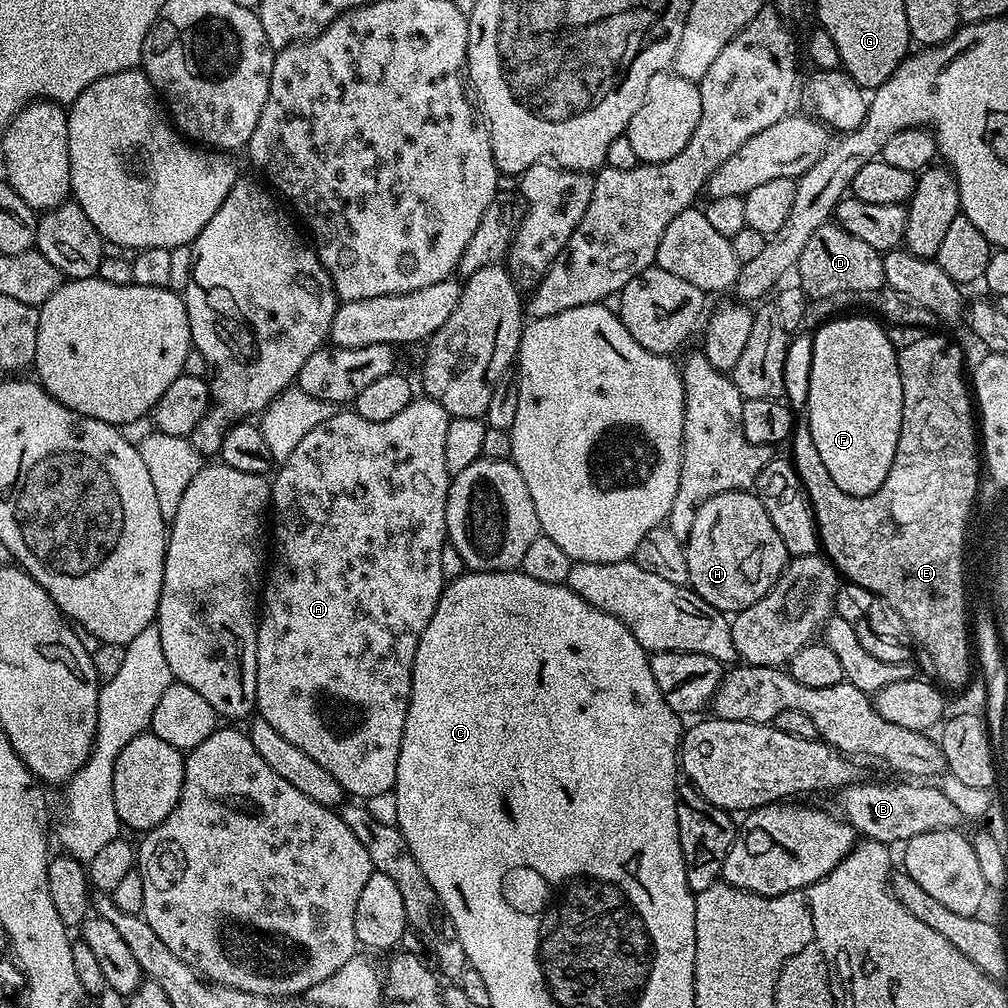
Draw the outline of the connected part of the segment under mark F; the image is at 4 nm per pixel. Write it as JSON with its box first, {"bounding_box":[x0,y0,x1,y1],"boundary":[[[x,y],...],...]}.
{"bounding_box":[808,316,902,496],"boundary":[[[844,316],[841,320],[832,320],[829,324],[822,325],[812,340],[812,365],[808,368],[808,429],[814,438],[814,446],[818,446],[818,458],[822,458],[826,474],[834,478],[834,486],[838,486],[838,490],[851,496],[869,496],[879,490],[882,482],[886,482],[886,474],[890,474],[894,454],[898,450],[898,434],[902,426],[902,378],[896,361],[898,348],[897,345],[892,345],[891,338],[884,333],[885,325],[877,320],[871,320],[868,316]]]}

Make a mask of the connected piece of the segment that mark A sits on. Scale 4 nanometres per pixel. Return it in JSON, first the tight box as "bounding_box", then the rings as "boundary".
{"bounding_box":[256,394,450,798],"boundary":[[[423,394],[417,395],[406,406],[406,410],[402,410],[402,414],[394,414],[394,418],[386,418],[386,422],[370,422],[366,418],[362,418],[355,410],[336,410],[333,411],[330,418],[326,418],[326,422],[322,422],[322,426],[314,426],[314,430],[310,430],[310,434],[306,434],[306,438],[302,438],[302,442],[298,442],[298,446],[294,446],[294,454],[290,454],[279,465],[278,471],[275,473],[276,481],[273,479],[270,484],[270,516],[276,519],[276,525],[271,525],[270,540],[276,545],[271,545],[270,548],[270,567],[266,572],[266,579],[262,584],[262,615],[258,620],[256,629],[256,707],[259,719],[270,722],[270,726],[274,726],[274,730],[278,730],[278,734],[282,734],[282,738],[286,738],[286,742],[294,742],[294,746],[298,746],[298,750],[303,750],[305,754],[310,754],[310,758],[314,758],[314,762],[318,762],[318,766],[322,766],[322,770],[330,770],[330,774],[334,774],[334,778],[338,778],[340,785],[344,787],[345,793],[352,798],[367,798],[374,794],[382,794],[383,792],[391,792],[396,786],[396,771],[398,770],[398,754],[402,746],[402,730],[406,726],[406,710],[410,702],[410,694],[412,693],[412,667],[414,666],[414,654],[418,650],[418,642],[422,630],[430,622],[430,618],[434,614],[434,610],[438,606],[438,598],[444,593],[446,581],[442,574],[442,546],[448,540],[448,527],[446,526],[446,502],[448,501],[448,485],[450,483],[450,473],[446,466],[446,430],[448,429],[448,421],[450,417],[445,408],[438,406],[438,402],[434,402],[430,397]]]}

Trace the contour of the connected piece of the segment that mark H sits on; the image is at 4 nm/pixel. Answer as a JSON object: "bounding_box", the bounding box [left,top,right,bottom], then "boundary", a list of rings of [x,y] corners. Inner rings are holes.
{"bounding_box":[686,490,789,614],"boundary":[[[752,490],[723,492],[708,499],[698,510],[686,541],[688,584],[692,591],[710,602],[710,606],[725,614],[735,614],[754,606],[754,602],[765,596],[784,573],[789,559],[782,538],[778,538],[778,530],[774,530],[774,522],[770,522],[770,514],[766,514],[766,506],[762,506]]]}

